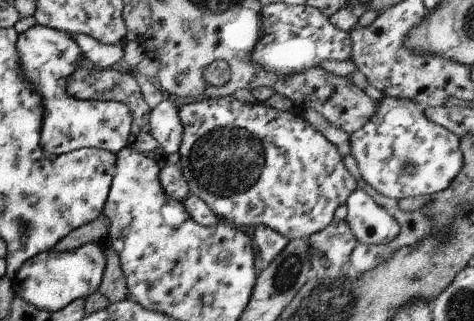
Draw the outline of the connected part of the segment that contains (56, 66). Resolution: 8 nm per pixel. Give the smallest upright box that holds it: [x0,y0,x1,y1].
[17,24,133,155]

